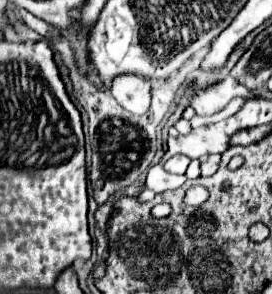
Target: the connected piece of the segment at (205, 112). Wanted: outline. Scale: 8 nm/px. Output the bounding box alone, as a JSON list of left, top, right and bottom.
[191,76,255,116]

